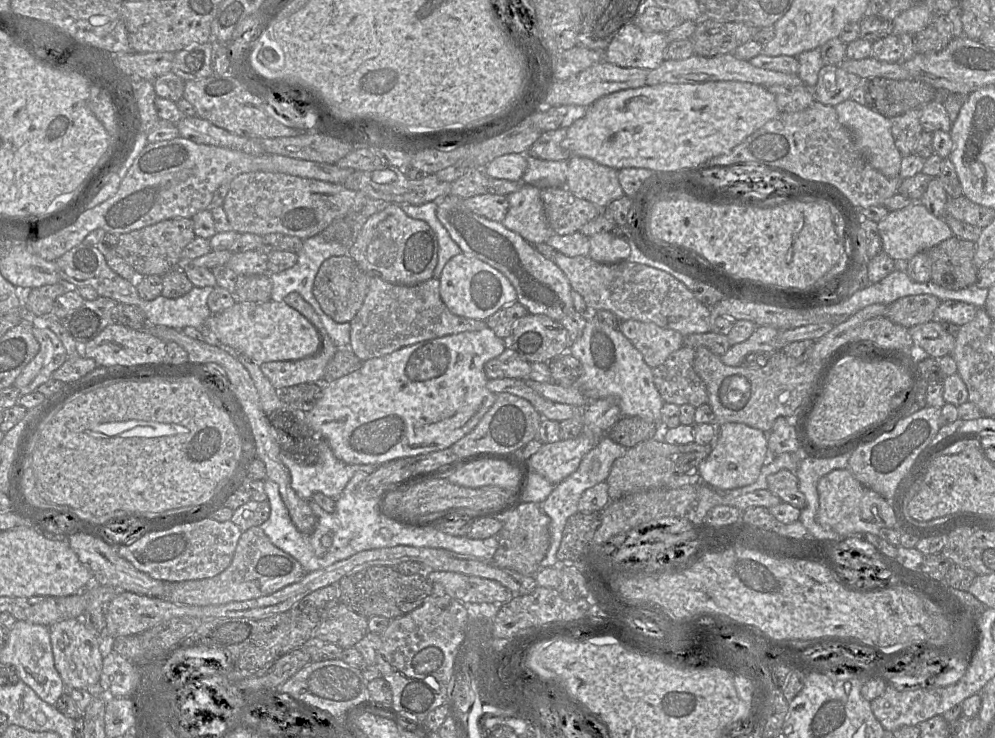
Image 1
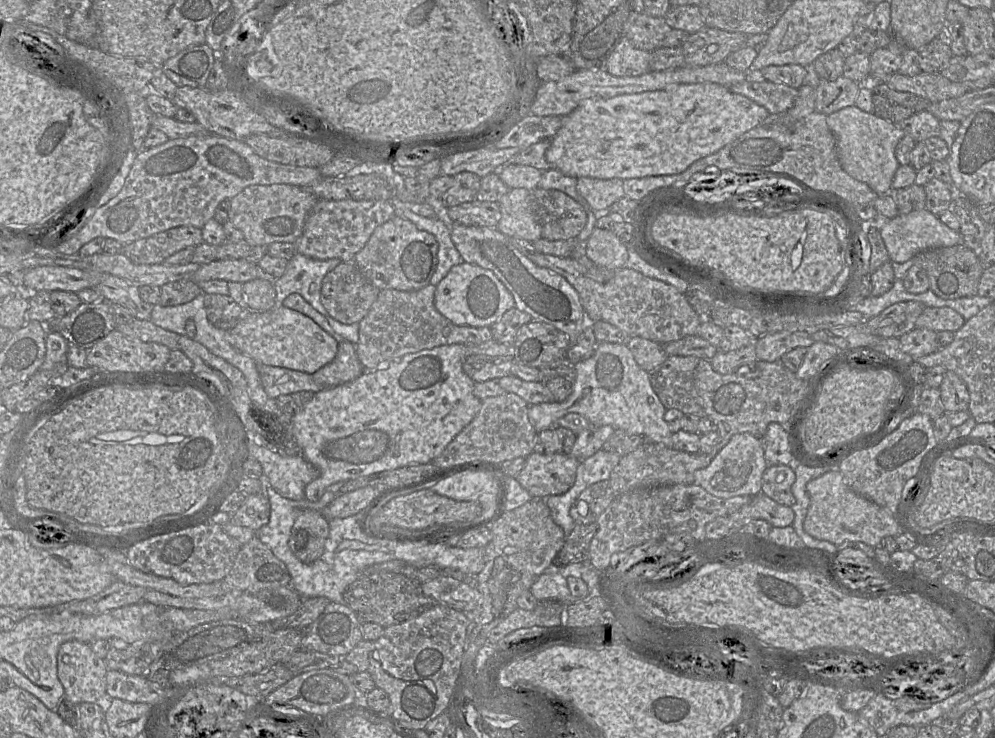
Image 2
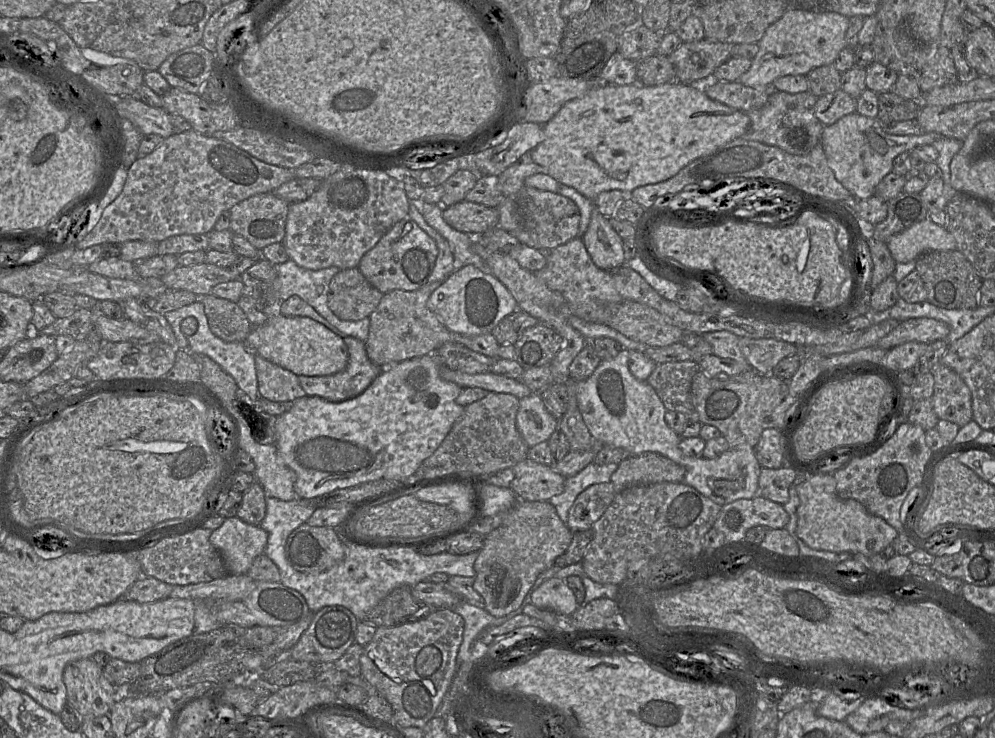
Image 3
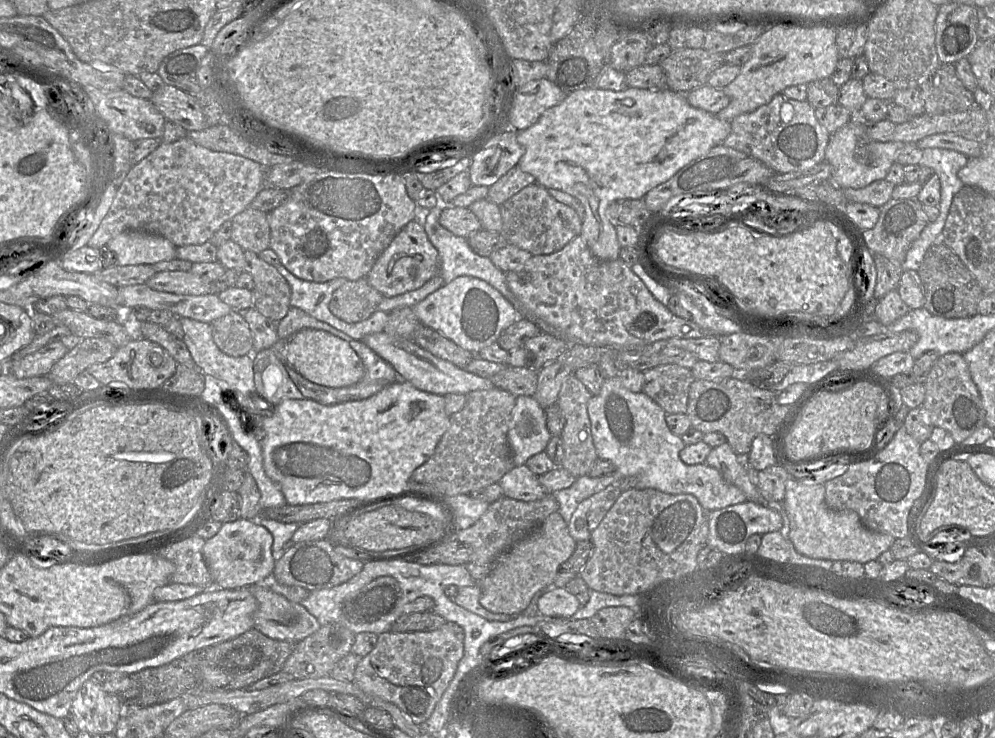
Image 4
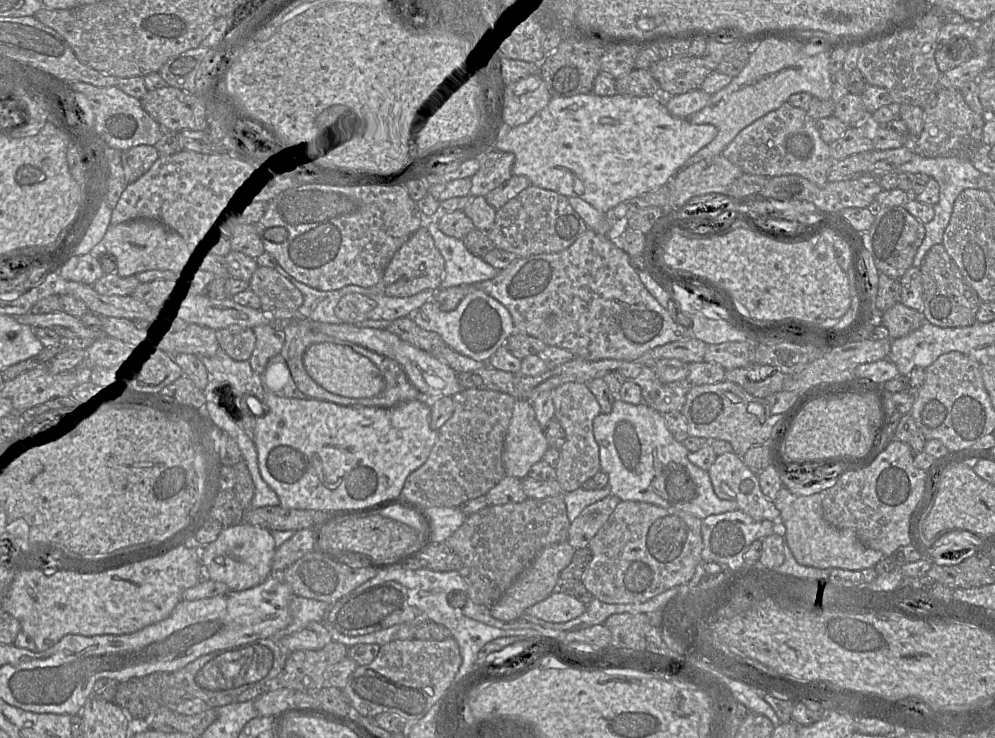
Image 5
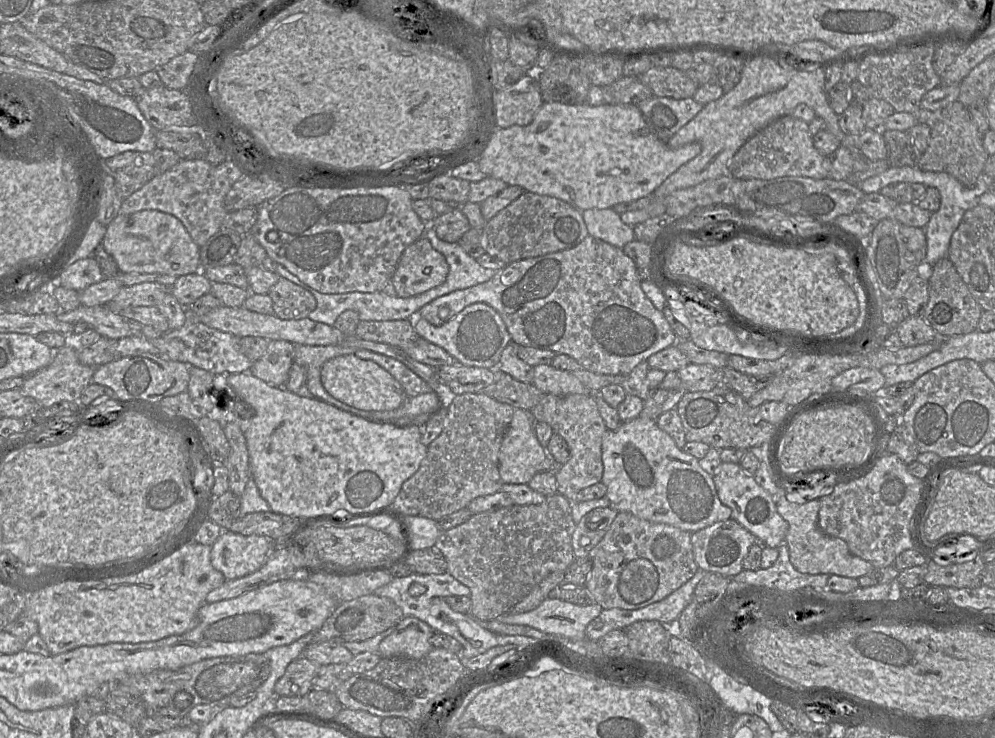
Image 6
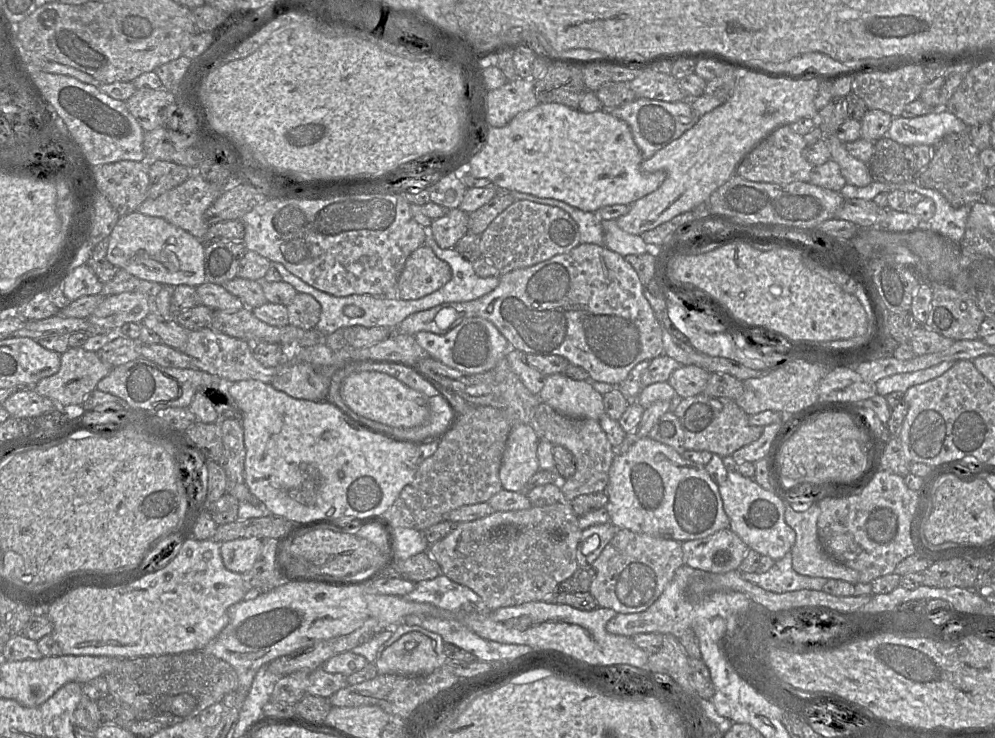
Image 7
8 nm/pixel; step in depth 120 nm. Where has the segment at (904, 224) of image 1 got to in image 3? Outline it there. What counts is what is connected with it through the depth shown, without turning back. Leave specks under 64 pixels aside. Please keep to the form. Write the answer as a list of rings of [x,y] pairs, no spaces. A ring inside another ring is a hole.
[[[929,218],[892,235],[886,244],[892,257],[899,263],[916,260],[920,255],[930,251],[957,249],[954,236],[945,227]]]

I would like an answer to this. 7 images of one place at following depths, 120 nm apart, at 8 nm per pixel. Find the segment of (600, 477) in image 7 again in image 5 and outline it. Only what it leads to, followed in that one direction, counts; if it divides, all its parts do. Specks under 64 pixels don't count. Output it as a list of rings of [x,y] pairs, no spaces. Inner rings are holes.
[[[568,382],[552,390],[555,418],[565,432],[556,479],[563,492],[572,492],[601,470],[599,446],[593,432],[593,421],[602,413],[601,407],[585,383]]]

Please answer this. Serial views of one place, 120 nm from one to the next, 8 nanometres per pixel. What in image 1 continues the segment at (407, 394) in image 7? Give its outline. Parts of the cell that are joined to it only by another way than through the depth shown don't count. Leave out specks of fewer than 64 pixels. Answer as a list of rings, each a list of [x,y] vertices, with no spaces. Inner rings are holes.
[[[284,300],[265,302],[240,302],[218,314],[211,314],[206,320],[206,327],[218,341],[230,345],[237,351],[261,365],[270,361],[299,360],[312,356],[321,349],[321,337],[315,326],[300,312],[290,307]]]

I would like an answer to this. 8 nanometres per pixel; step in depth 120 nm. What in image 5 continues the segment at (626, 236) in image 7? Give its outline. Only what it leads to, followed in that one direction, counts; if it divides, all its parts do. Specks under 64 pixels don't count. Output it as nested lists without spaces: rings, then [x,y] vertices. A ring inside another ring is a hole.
[[[579,197],[567,198],[588,228],[600,235],[607,235],[611,240],[618,241],[619,236],[628,228],[627,217],[616,219],[613,209],[604,214]]]

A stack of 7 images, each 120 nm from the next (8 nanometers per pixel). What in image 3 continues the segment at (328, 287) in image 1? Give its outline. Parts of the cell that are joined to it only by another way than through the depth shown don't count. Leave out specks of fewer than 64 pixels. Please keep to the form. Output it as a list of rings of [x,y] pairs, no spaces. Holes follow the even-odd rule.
[[[355,267],[341,270],[331,279],[327,305],[339,319],[358,321],[377,308],[383,295]]]

